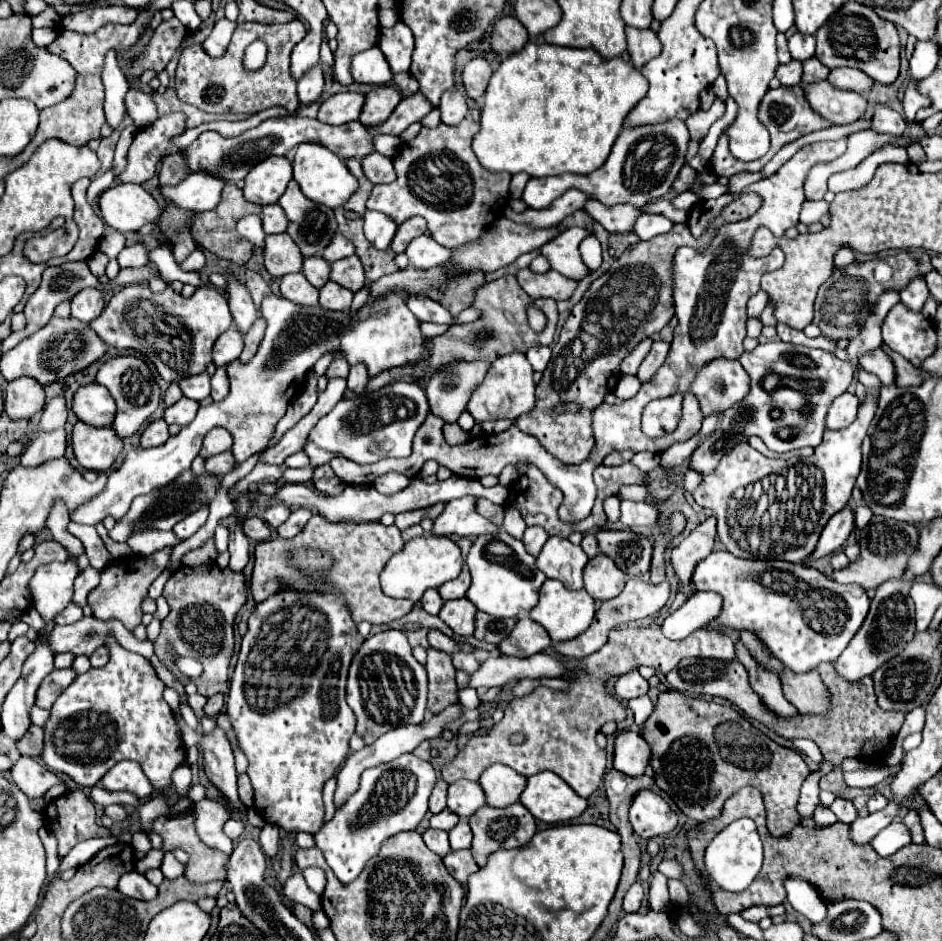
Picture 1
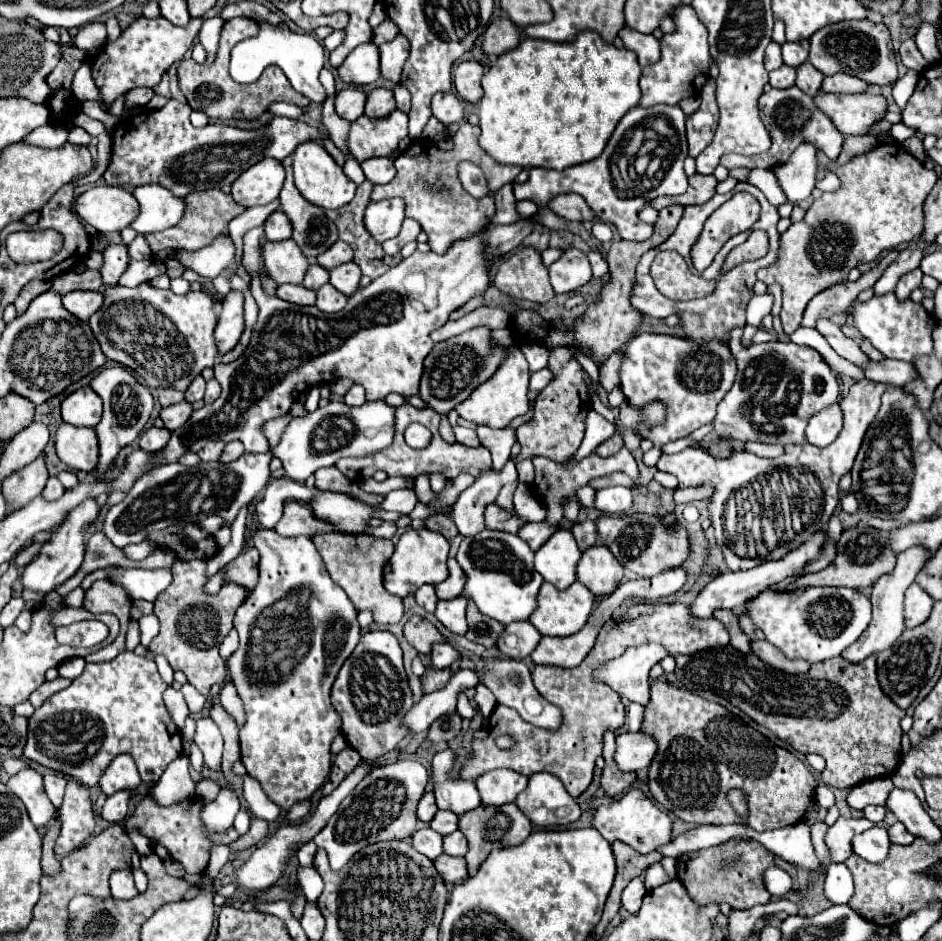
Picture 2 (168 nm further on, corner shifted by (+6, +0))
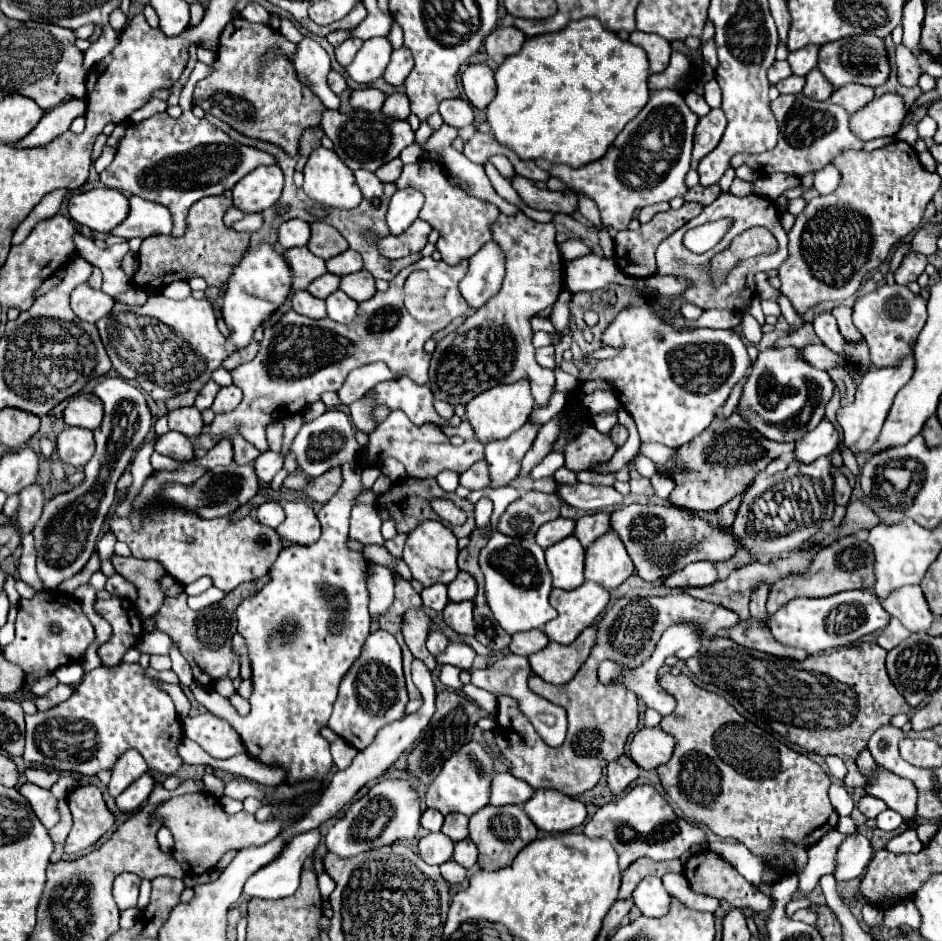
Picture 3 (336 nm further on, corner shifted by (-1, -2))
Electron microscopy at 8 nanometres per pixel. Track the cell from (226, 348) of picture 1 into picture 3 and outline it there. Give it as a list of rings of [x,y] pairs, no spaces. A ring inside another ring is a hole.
[[[259,243],[255,247],[247,247],[245,255],[233,267],[233,273],[227,279],[225,295],[221,313],[229,327],[231,341],[241,349],[251,343],[253,333],[257,327],[261,327],[287,299],[291,291],[291,267],[283,253],[275,251],[269,243]]]

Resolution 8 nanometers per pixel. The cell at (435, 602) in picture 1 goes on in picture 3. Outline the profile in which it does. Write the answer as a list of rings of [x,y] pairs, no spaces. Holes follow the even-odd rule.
[[[431,585],[429,589],[423,589],[421,593],[421,599],[423,599],[423,605],[425,607],[431,607],[435,611],[443,611],[445,605],[449,603],[449,597],[447,597],[447,585]]]

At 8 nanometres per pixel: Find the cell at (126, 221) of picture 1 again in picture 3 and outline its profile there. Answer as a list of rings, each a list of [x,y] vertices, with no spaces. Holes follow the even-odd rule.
[[[95,187],[85,193],[75,193],[69,199],[69,219],[89,227],[91,231],[109,233],[129,213],[129,201],[123,193],[109,187]]]

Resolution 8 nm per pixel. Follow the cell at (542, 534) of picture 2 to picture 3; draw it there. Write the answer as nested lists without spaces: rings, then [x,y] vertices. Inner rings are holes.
[[[557,517],[555,521],[549,521],[545,525],[541,525],[541,529],[537,531],[535,539],[537,539],[537,545],[547,549],[549,545],[573,535],[575,531],[575,519],[563,519],[563,517]]]

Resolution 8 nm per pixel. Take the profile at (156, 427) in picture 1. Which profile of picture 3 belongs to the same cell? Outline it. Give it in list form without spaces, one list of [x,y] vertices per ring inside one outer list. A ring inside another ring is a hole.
[[[169,431],[165,435],[161,435],[157,439],[155,451],[161,455],[167,455],[175,461],[193,461],[195,459],[195,451],[193,451],[193,443],[189,437],[177,433],[177,431]]]

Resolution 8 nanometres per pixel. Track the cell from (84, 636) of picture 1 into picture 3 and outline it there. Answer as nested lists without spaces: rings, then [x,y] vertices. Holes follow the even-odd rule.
[[[39,591],[33,599],[19,601],[15,639],[3,649],[3,655],[7,661],[19,665],[27,673],[27,683],[33,683],[43,675],[51,675],[61,665],[77,663],[93,639],[95,629],[83,615],[75,597],[61,595],[61,591]],[[51,625],[59,625],[61,633],[51,633]]]

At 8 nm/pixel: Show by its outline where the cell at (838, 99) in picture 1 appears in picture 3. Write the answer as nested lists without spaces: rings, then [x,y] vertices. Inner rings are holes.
[[[885,93],[851,115],[851,129],[863,141],[897,135],[907,113],[901,95]]]

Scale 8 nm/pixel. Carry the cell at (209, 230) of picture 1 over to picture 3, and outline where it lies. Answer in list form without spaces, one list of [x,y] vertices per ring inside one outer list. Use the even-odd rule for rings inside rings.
[[[205,197],[197,201],[189,209],[187,217],[187,233],[179,239],[153,235],[143,239],[139,249],[139,269],[133,275],[137,287],[145,289],[147,295],[157,295],[173,281],[189,281],[191,277],[203,277],[207,285],[223,287],[225,281],[239,263],[245,249],[249,247],[251,235],[248,232],[237,232],[225,227],[223,215],[229,209],[229,199],[219,197]]]

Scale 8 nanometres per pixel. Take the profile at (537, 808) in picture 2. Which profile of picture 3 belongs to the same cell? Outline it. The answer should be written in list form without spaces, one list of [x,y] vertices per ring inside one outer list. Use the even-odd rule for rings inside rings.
[[[553,789],[535,791],[523,809],[529,819],[547,833],[565,833],[575,829],[587,817],[587,809],[581,801]]]

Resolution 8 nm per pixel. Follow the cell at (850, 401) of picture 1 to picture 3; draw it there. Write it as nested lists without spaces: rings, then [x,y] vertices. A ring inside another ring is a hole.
[[[823,419],[815,429],[807,431],[803,439],[795,445],[793,457],[799,463],[813,463],[819,457],[829,455],[839,445],[837,429],[831,425],[829,419]]]

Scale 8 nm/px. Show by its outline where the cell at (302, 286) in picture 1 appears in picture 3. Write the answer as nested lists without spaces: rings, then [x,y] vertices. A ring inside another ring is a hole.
[[[297,291],[291,297],[293,303],[293,311],[297,311],[299,315],[305,315],[309,319],[325,319],[327,311],[325,311],[325,301],[309,295],[307,291]]]

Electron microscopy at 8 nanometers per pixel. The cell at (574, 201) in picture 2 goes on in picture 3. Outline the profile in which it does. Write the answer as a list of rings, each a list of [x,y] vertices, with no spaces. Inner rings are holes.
[[[515,175],[511,179],[513,189],[519,193],[523,203],[531,209],[539,211],[553,211],[553,213],[575,213],[577,211],[577,197],[571,191],[547,191],[535,187],[531,179]]]

